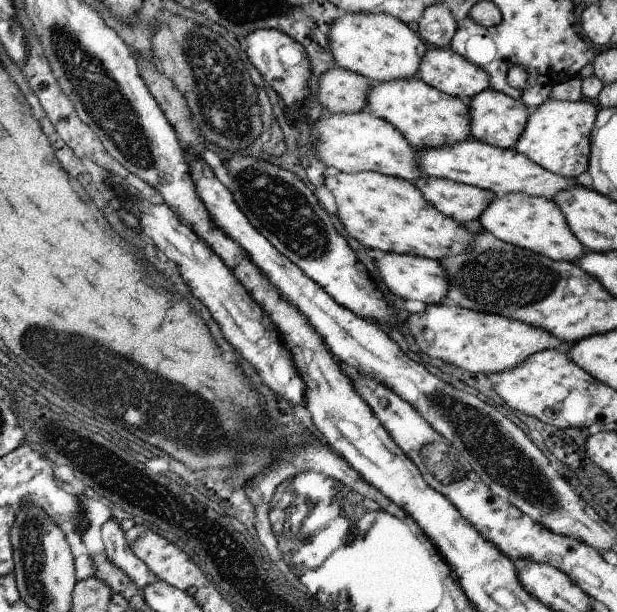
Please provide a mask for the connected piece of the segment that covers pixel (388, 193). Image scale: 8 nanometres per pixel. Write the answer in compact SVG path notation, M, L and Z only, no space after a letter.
M380 172L339 173L327 176L325 186L335 197L338 225L343 224L347 234L363 244L368 250L379 248L386 253L417 255L428 259L442 261L447 256L457 256L467 250L477 234L471 234L463 223L445 216L433 208L421 194L421 190L414 183L402 178L393 178Z

